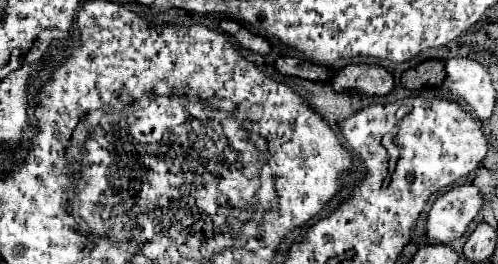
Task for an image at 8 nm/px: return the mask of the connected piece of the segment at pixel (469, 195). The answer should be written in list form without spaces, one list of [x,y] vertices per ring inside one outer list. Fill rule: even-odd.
[[[472,184],[456,186],[440,194],[428,212],[426,236],[442,244],[450,244],[460,238],[476,218],[482,202],[482,192]]]

